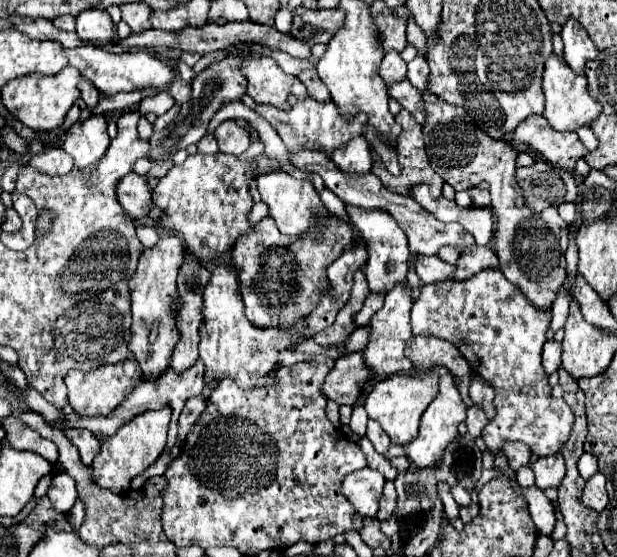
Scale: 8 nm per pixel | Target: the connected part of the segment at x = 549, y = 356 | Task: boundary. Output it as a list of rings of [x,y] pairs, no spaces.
[[[550,339],[544,343],[544,353],[542,353],[542,365],[544,371],[550,375],[560,367],[560,355],[562,355],[562,343],[556,339]]]

